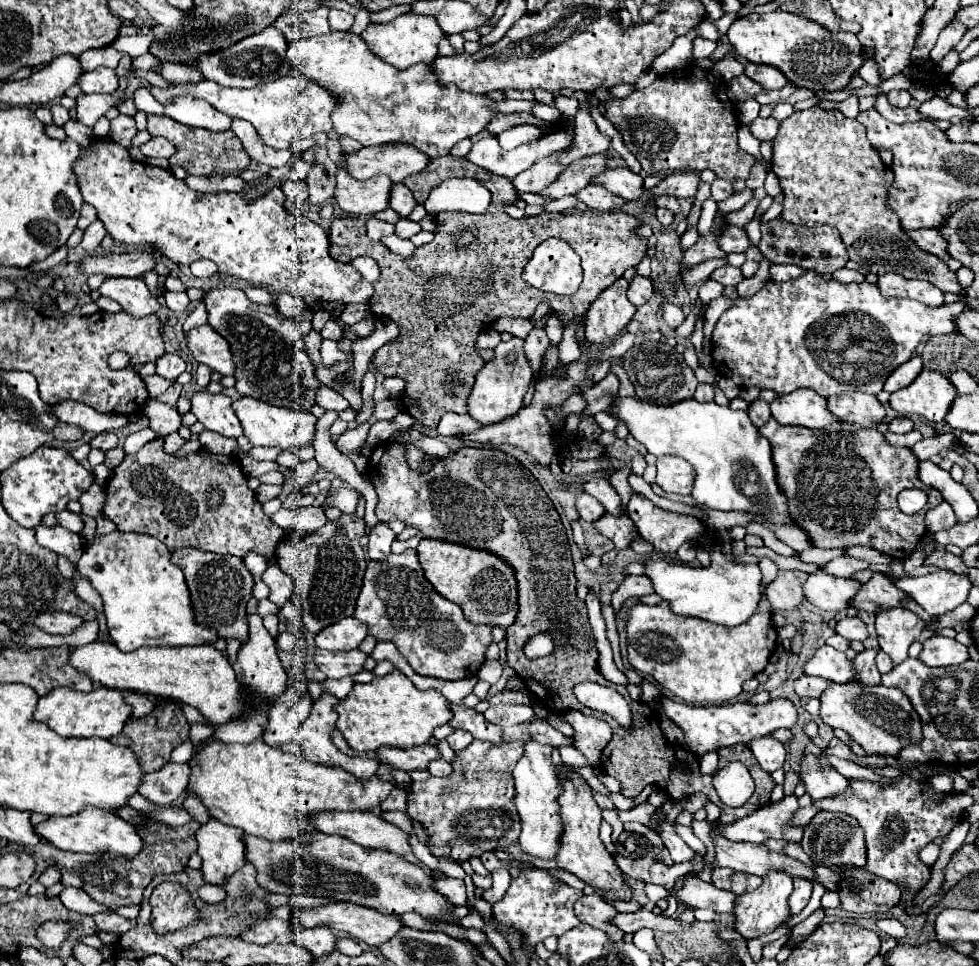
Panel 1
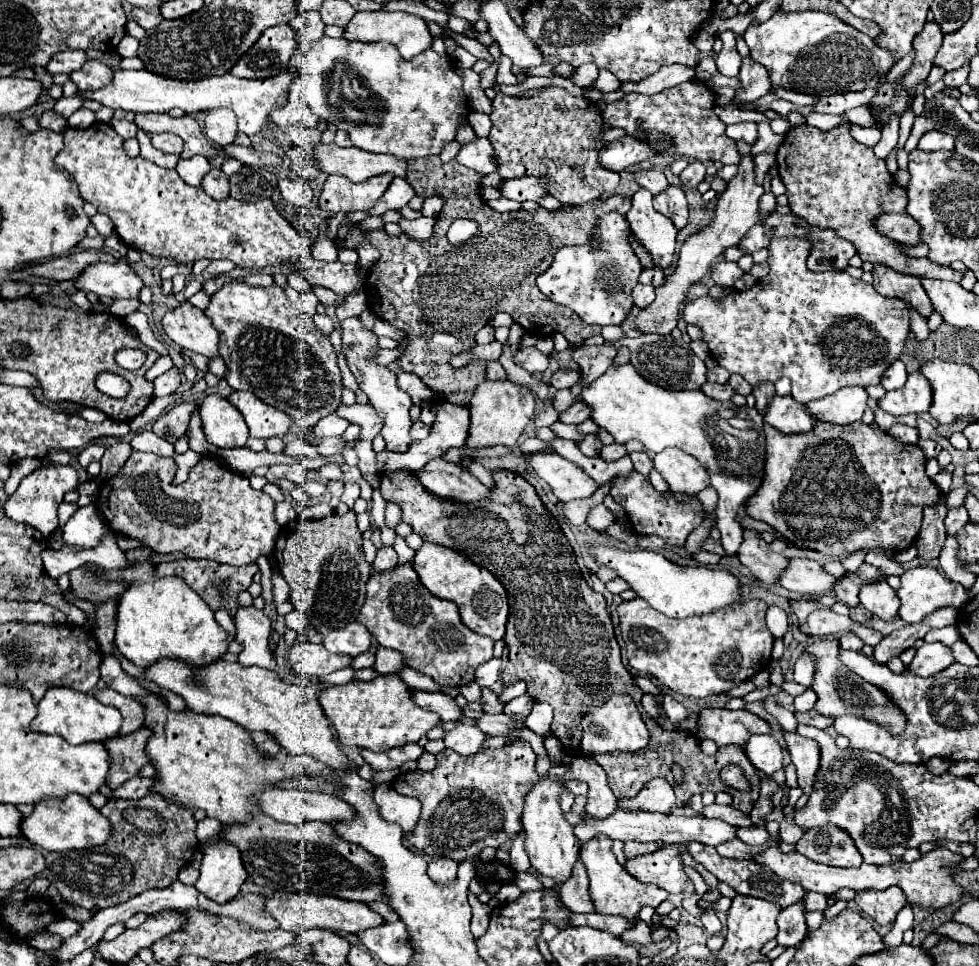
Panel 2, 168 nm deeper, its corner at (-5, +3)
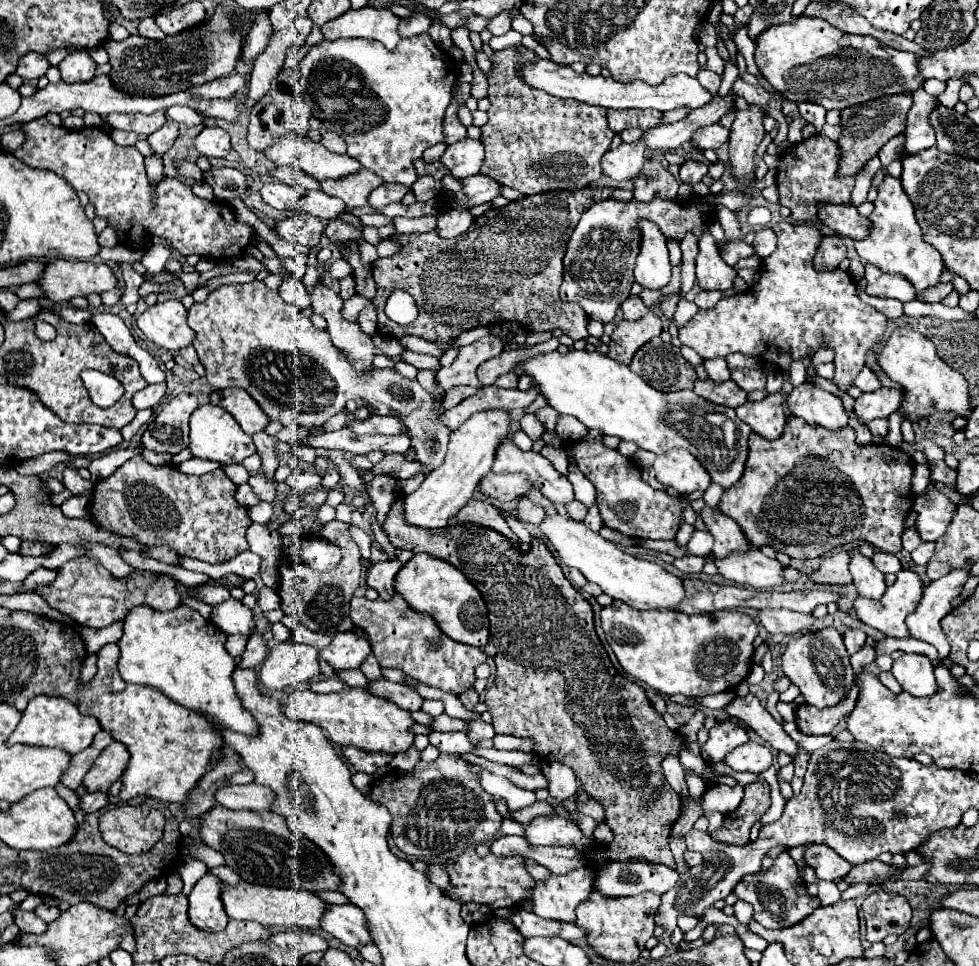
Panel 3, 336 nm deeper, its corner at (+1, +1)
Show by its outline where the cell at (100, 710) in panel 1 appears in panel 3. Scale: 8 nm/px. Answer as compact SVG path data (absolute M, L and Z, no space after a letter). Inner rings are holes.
M40 695L40 697L34 697L28 703L18 727L8 737L8 745L14 745L14 743L46 745L46 747L58 747L58 749L64 749L64 751L76 755L76 753L84 751L92 743L94 735L100 729L102 727L98 723L98 719L82 715L76 703L72 703L72 701L64 699L64 697L44 697L44 695Z

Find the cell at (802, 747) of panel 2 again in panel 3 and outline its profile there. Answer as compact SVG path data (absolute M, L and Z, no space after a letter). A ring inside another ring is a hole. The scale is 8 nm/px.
M748 693L746 697L736 697L726 707L726 711L730 717L740 719L744 725L748 725L752 731L756 731L776 751L796 757L796 753L800 749L798 743L794 743L792 737L782 729L782 725L774 721L774 717L766 711L766 707L760 703L760 699L756 695Z

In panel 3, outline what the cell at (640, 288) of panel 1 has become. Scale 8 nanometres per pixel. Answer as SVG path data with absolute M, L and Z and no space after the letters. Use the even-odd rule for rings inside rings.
M630 295L624 303L622 303L622 313L624 313L624 319L630 319L630 321L636 321L640 317L644 317L648 311L648 307L644 305L642 297L640 295Z

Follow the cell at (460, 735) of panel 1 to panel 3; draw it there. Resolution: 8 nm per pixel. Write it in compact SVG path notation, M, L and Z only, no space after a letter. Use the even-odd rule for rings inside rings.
M432 731L430 743L438 747L442 753L452 753L452 755L462 755L462 753L472 753L474 745L468 745L466 733L438 733Z

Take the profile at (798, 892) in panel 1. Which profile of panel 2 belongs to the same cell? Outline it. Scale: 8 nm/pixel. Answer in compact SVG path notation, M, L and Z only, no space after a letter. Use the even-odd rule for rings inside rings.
M792 905L778 915L778 935L776 941L784 949L798 945L806 935L806 921L804 921L804 905Z

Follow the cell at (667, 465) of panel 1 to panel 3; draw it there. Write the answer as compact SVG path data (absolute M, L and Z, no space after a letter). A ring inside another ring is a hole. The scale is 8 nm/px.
M672 449L658 455L654 461L654 471L660 483L674 487L680 495L688 495L696 489L706 491L712 483L700 461L684 449Z

